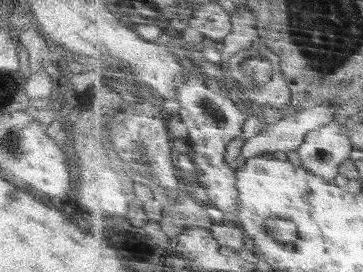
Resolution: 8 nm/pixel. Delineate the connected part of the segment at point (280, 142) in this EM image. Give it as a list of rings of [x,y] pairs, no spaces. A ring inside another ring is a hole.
[[[335,105],[330,107],[313,107],[286,117],[283,121],[279,121],[276,124],[270,123],[263,133],[246,141],[247,143],[242,148],[241,154],[249,159],[270,155],[277,153],[277,151],[291,153],[291,151],[299,149],[305,143],[311,132],[335,122],[335,117],[337,117],[335,111],[337,111]]]

